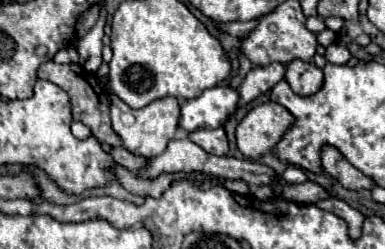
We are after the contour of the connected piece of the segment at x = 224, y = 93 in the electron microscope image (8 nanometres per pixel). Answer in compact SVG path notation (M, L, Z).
M214 86L204 90L198 98L180 102L182 118L180 128L184 130L200 130L200 128L220 128L228 118L238 110L236 102L240 102L238 88L232 86Z

